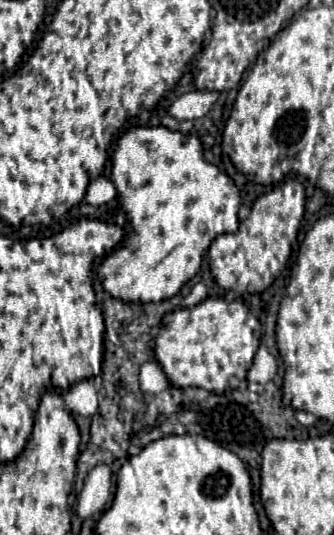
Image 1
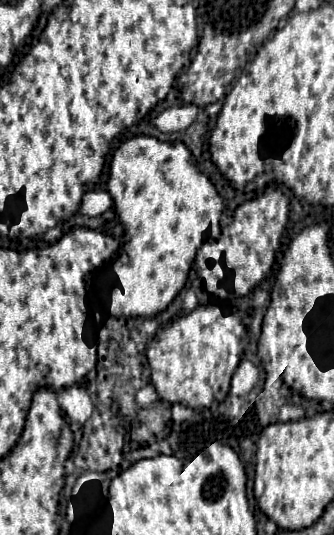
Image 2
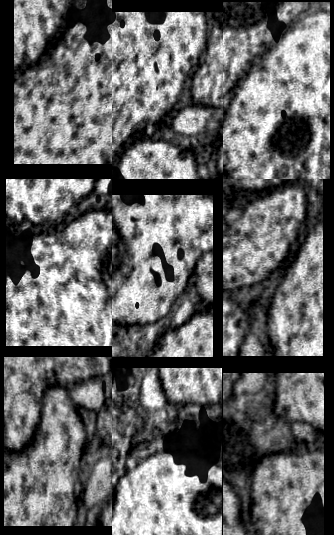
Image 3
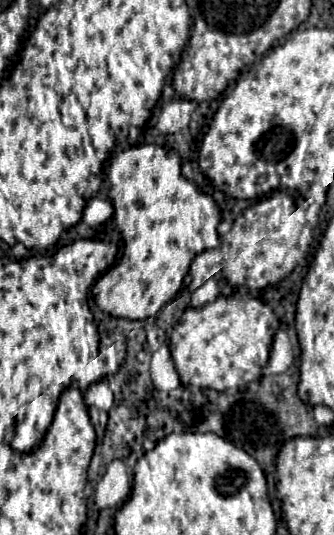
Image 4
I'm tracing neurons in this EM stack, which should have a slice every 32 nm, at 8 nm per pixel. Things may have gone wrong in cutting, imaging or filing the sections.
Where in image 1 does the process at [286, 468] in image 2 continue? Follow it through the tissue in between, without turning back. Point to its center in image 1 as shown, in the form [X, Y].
[308, 485]

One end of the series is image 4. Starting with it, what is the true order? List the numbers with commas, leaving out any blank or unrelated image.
4, 3, 1, 2

